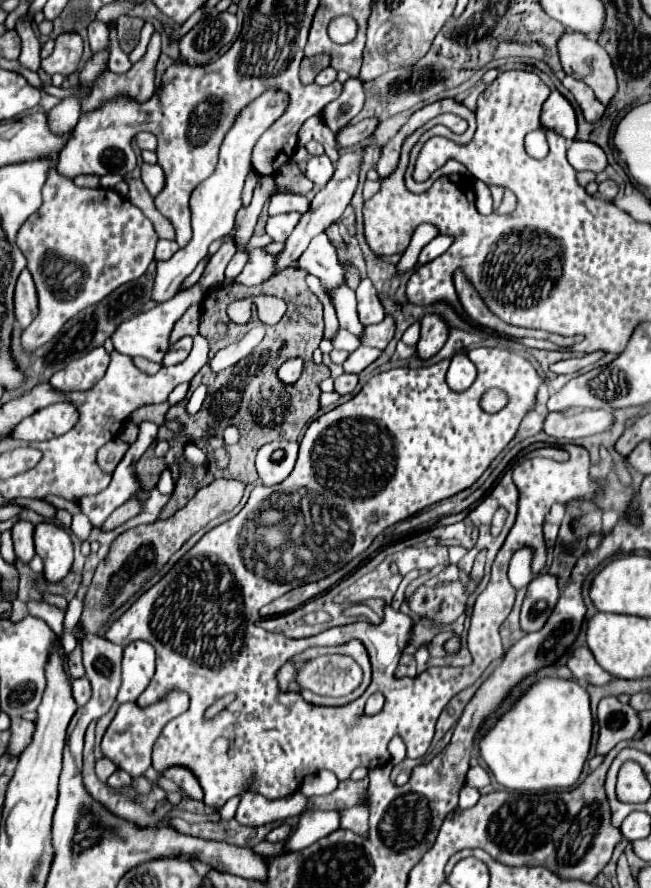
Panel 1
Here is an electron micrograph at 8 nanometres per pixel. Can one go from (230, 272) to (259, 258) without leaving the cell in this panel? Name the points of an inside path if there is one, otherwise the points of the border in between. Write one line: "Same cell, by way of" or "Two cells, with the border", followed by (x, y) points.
Two cells, with the border (234, 280), (243, 272), (243, 269), (245, 268), (245, 265), (248, 261), (247, 254)

